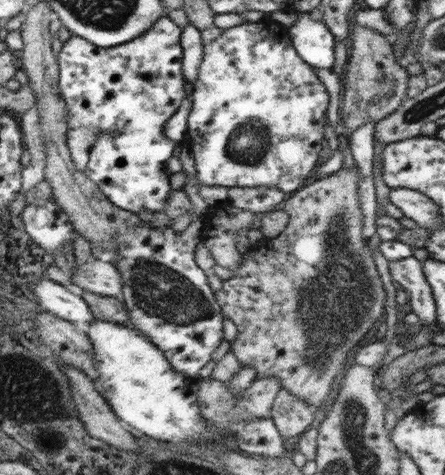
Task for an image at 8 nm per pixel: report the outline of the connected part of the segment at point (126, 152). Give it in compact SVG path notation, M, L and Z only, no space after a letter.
M162 16L158 23L136 40L113 48L100 47L85 37L74 35L59 55L62 68L62 88L64 101L72 117L71 128L94 126L102 128L100 141L92 149L92 157L86 173L98 182L104 193L112 198L114 204L136 213L170 209L170 199L174 195L172 183L160 175L160 170L174 158L176 143L166 135L168 121L180 111L188 96L184 73L185 49L183 46L183 27L170 16Z

